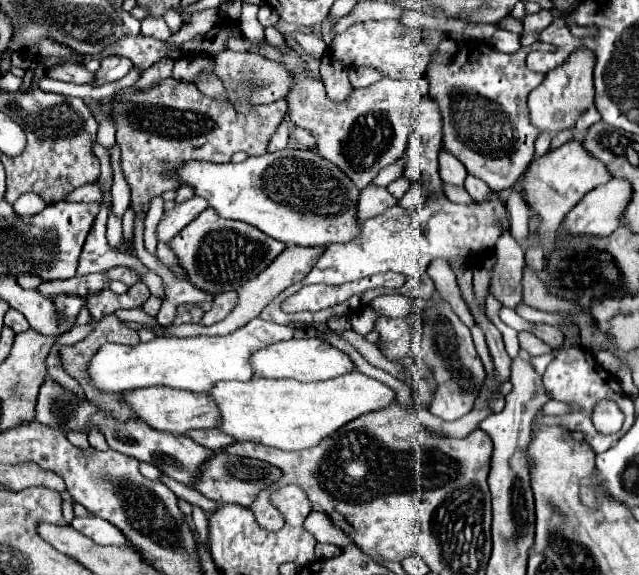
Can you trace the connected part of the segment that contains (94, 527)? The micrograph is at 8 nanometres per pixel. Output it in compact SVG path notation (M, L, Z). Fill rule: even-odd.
M75 518L71 522L71 526L75 530L79 530L81 534L89 536L95 544L103 544L103 546L131 546L131 542L111 522L105 522L105 520L79 520L79 518Z

